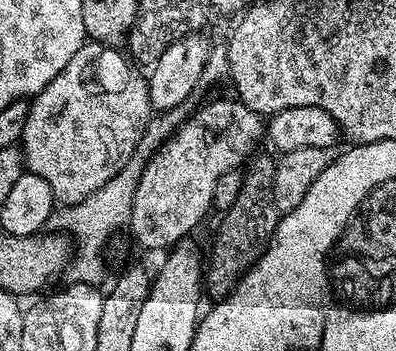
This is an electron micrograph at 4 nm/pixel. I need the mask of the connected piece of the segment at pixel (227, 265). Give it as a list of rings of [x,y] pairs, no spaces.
[[[257,156],[246,161],[237,202],[233,202],[233,206],[222,213],[220,220],[223,221],[220,222],[219,229],[215,232],[215,241],[211,244],[211,265],[208,263],[205,268],[205,292],[215,302],[225,299],[239,277],[259,259],[259,253],[267,247],[267,241],[271,239],[281,219],[273,194],[275,160]]]

